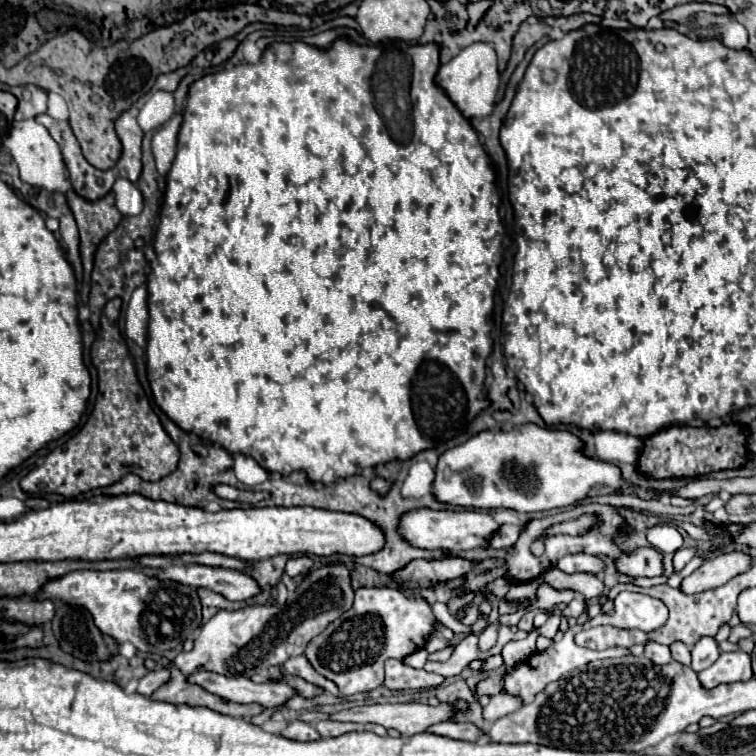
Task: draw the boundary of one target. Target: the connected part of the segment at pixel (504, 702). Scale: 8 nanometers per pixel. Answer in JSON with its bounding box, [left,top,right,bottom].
[483,691,521,721]

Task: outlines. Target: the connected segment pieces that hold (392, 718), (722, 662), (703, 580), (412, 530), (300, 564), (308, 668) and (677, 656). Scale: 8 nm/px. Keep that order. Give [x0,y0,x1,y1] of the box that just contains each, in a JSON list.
[[331,703,465,735],[699,651,753,689],[695,551,751,593],[399,509,499,551],[285,555,313,577],[283,655,339,695],[671,643,691,665]]

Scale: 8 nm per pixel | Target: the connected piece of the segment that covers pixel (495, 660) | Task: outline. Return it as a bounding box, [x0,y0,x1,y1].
[467,654,504,673]

